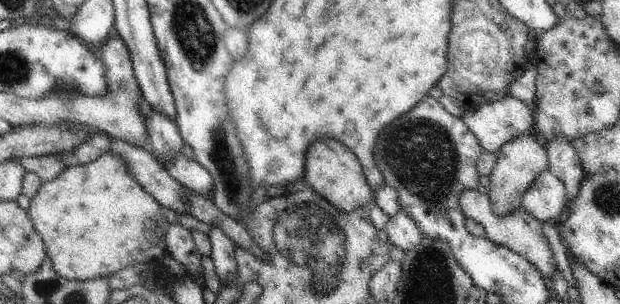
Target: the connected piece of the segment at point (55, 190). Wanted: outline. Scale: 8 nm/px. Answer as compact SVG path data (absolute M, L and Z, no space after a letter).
M104 153L94 162L83 165L70 163L56 178L42 182L27 212L45 242L47 256L53 260L53 267L68 280L109 277L126 267L143 263L159 265L168 253L165 238L173 218L130 174L120 154Z

